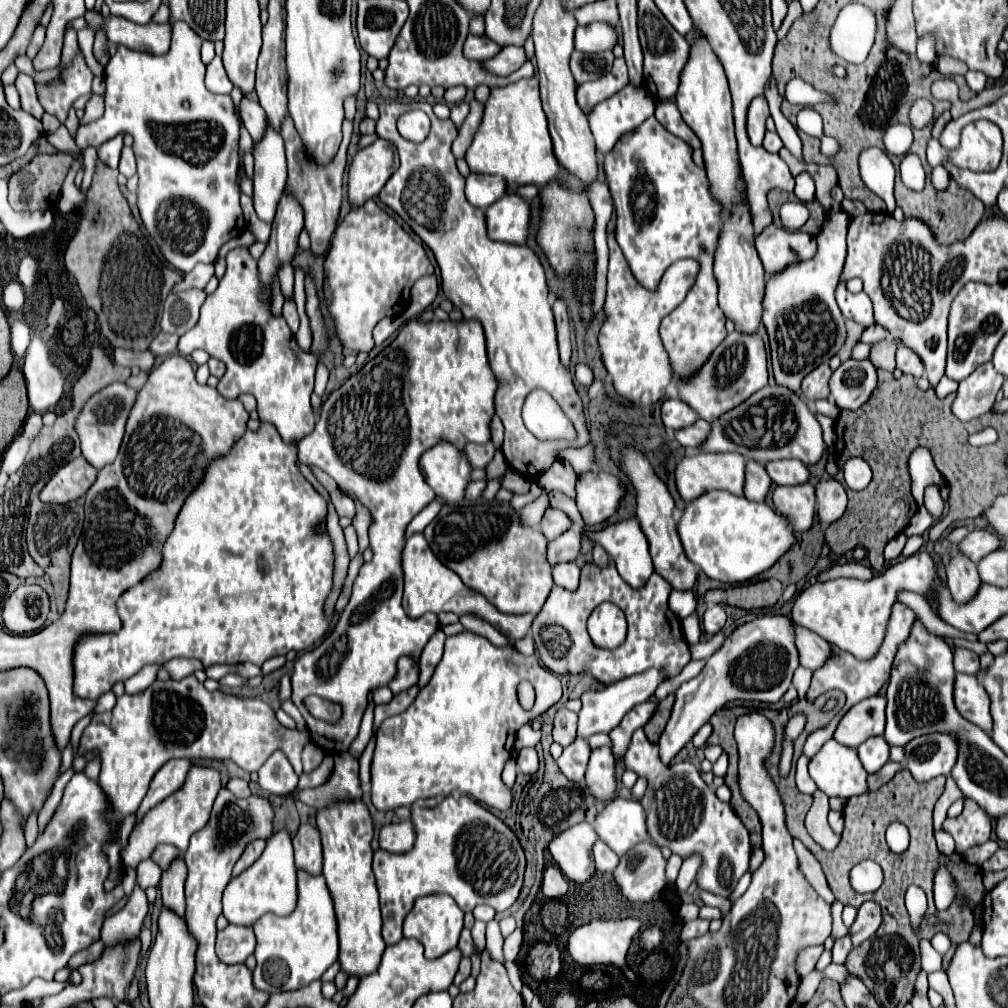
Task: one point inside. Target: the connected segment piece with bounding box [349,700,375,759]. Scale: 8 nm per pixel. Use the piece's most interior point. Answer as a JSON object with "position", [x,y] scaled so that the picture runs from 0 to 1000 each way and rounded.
{"position":[355,740]}

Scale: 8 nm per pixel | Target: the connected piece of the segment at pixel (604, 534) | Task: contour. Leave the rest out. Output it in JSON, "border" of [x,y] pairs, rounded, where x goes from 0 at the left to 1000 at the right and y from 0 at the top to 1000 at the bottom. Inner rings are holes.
{"border":[[[631,514],[607,520],[591,528],[589,534],[603,548],[613,569],[625,583],[635,585],[643,577],[649,563],[643,550],[643,536]]]}

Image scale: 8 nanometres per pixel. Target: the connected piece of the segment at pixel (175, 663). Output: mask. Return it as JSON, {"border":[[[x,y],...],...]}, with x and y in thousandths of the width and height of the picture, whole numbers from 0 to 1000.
{"border":[[[177,652],[165,657],[163,663],[169,667],[169,671],[171,671],[173,675],[181,675],[181,673],[187,671],[187,669],[190,669],[192,665],[200,665],[200,657],[195,654]]]}

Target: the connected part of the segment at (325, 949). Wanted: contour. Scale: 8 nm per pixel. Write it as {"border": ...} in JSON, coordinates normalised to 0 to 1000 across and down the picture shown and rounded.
{"border":[[[296,863],[296,899],[290,909],[260,909],[252,917],[254,927],[254,962],[252,962],[252,976],[254,980],[262,984],[284,984],[284,982],[296,982],[306,978],[312,972],[317,972],[319,966],[333,954],[335,950],[335,927],[333,927],[333,909],[329,901],[329,891],[325,889],[325,881],[321,875],[321,869],[308,869],[304,865]]]}

